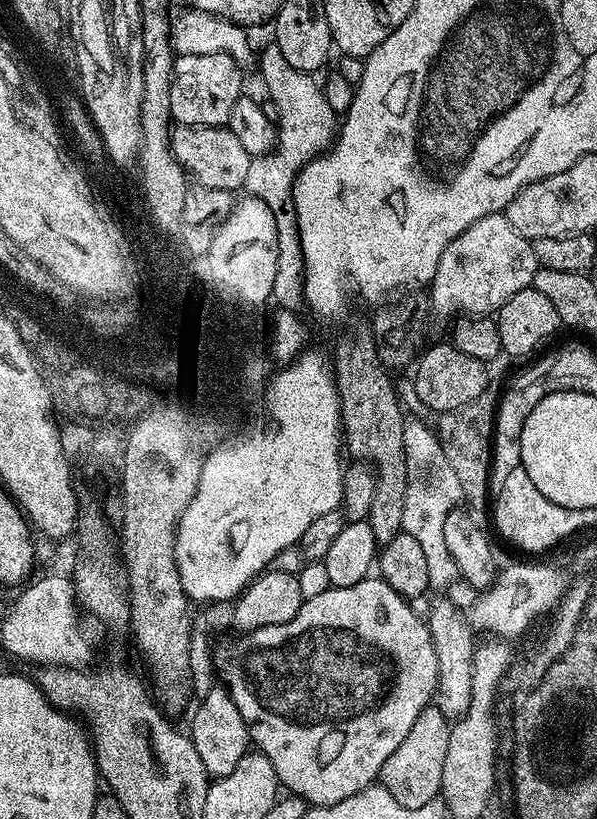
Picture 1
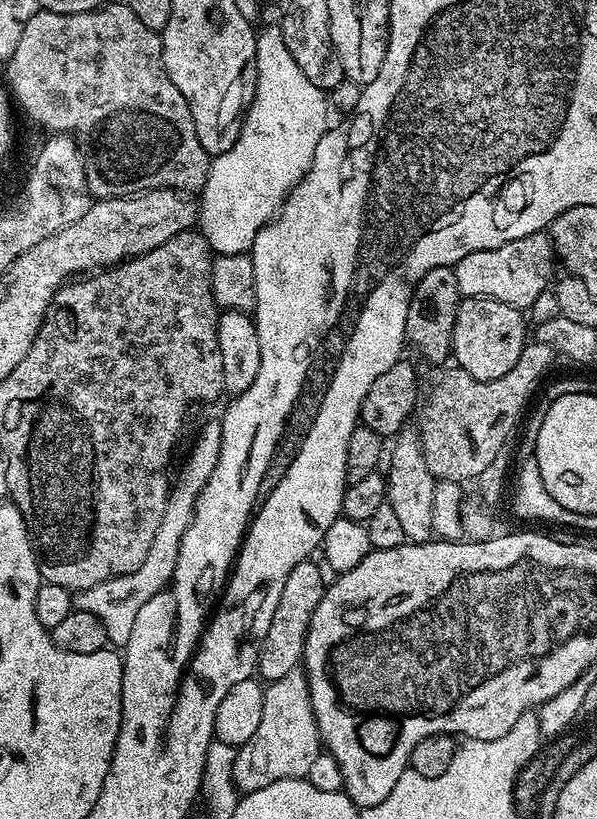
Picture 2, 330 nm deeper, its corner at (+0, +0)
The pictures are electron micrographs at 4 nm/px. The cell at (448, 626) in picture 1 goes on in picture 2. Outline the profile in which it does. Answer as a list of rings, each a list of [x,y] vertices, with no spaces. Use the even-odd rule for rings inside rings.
[[[404,430],[395,437],[390,451],[393,454],[386,471],[388,481],[388,499],[386,503],[394,506],[394,511],[402,525],[405,541],[413,544],[424,544],[433,539],[432,523],[434,522],[434,492],[436,477],[430,474],[426,458],[420,449],[420,442],[415,431]]]

